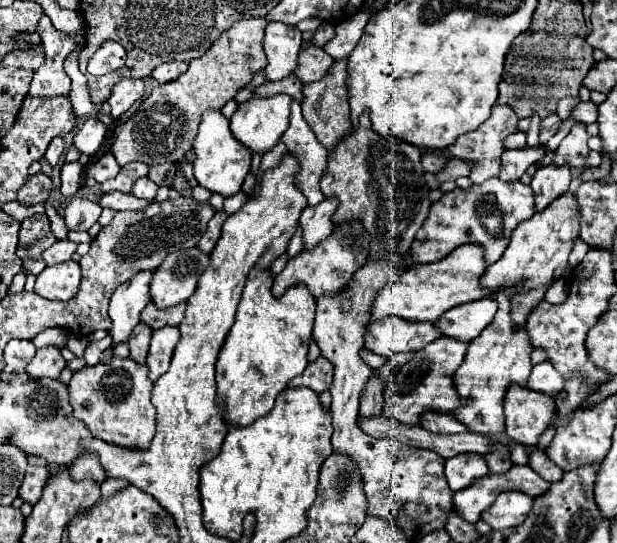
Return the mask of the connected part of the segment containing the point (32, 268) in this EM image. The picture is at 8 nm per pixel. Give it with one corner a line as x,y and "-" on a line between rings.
35,215
21,223
17,257
23,261
23,271
27,275
37,275
41,269
47,267
45,261
41,259
41,255
55,241
57,239
53,237
53,233
49,229
47,215

